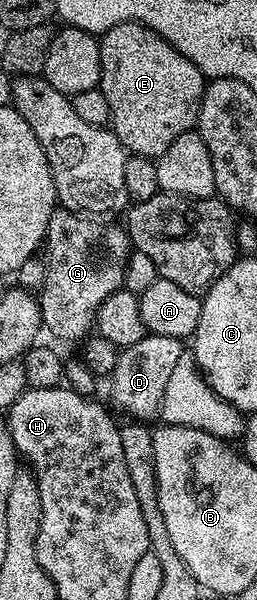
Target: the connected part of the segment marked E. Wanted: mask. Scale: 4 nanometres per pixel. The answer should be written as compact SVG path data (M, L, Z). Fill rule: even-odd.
M115 24L108 32L103 33L99 37L100 42L100 92L106 94L106 102L110 102L110 114L112 115L110 127L112 133L122 142L124 151L134 156L144 156L155 158L163 154L166 146L170 146L170 142L174 142L174 138L178 138L178 134L186 134L196 128L196 119L200 113L200 103L202 102L202 94L204 93L204 85L206 77L198 70L198 66L194 66L194 62L190 62L190 58L186 58L177 48L170 46L170 42L166 42L166 38L162 38L154 30L150 30L144 24Z

